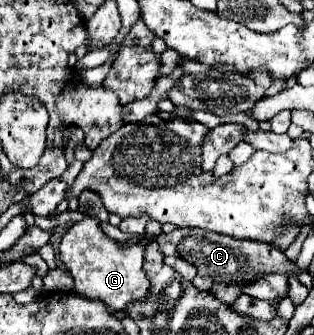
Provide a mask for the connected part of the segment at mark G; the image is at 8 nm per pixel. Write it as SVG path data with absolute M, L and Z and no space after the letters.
M87 216L63 234L59 258L73 278L73 290L87 300L103 302L111 312L123 312L127 304L147 298L149 280L143 272L143 246L135 244L123 248L103 234L95 216Z

